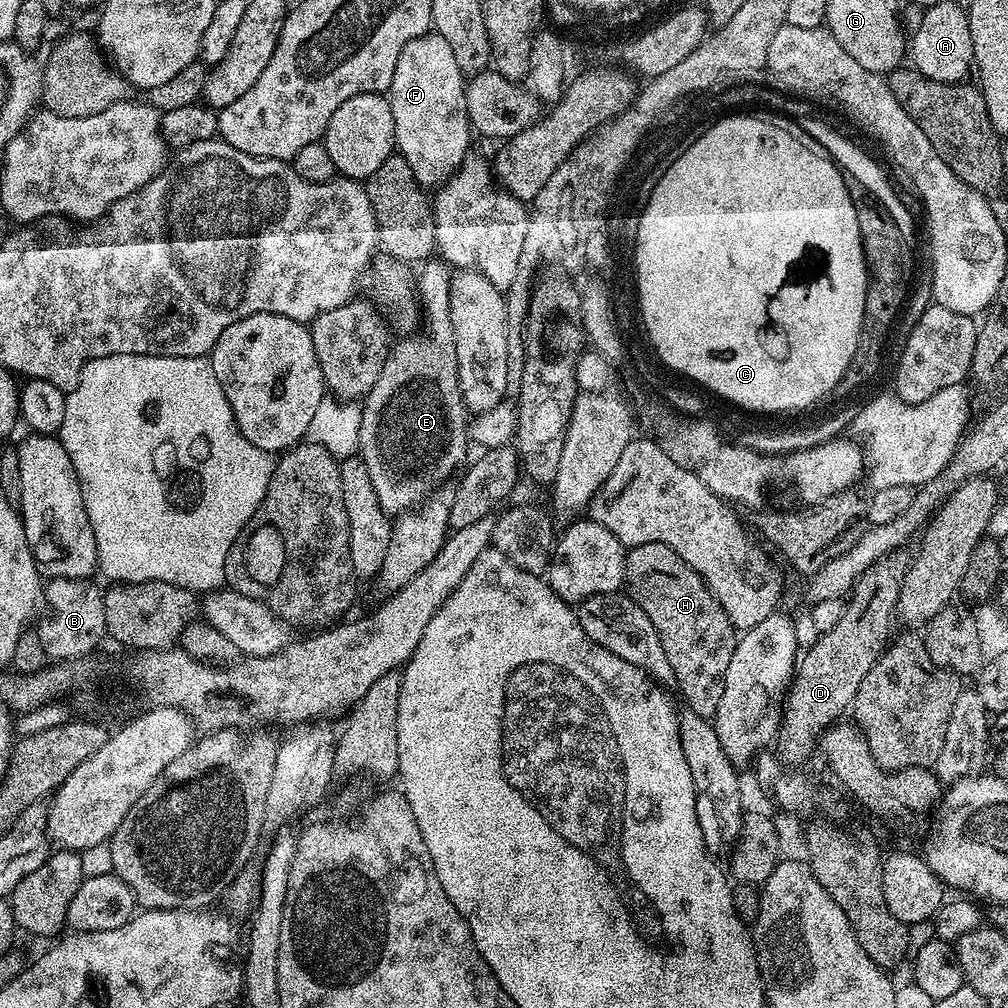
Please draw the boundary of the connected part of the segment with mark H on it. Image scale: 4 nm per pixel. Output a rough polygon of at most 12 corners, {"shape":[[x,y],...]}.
{"shape":[[665,544],[624,557],[687,711],[715,717],[736,629]]}

